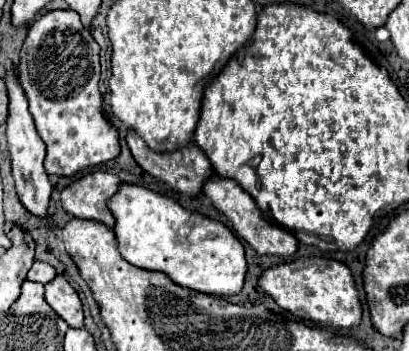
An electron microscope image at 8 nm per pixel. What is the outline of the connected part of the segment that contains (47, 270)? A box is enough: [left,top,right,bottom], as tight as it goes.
[28,261,56,283]

